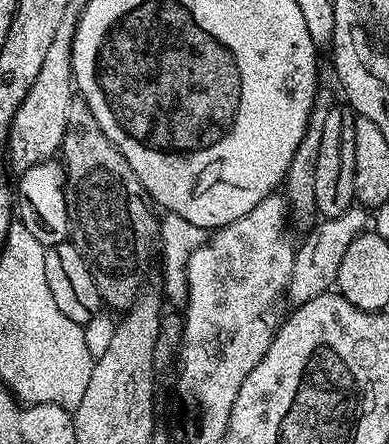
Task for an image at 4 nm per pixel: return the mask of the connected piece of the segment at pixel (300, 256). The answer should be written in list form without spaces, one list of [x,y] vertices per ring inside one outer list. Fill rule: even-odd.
[[[354,206],[343,214],[331,216],[314,223],[305,241],[296,245],[293,254],[293,269],[287,289],[287,300],[296,306],[311,298],[319,298],[319,294],[330,291],[337,283],[339,266],[343,266],[343,254],[347,254],[347,246],[355,242],[360,232],[370,227],[371,216],[366,209]]]

